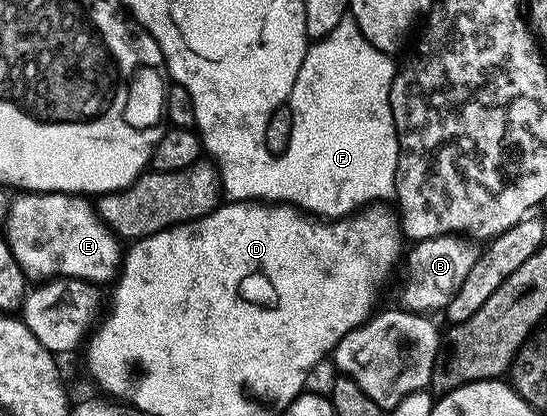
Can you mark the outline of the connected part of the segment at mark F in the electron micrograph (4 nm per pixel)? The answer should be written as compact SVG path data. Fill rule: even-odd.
M349 16L342 18L340 24L336 24L336 28L332 28L332 32L328 32L328 36L317 39L307 49L304 64L300 64L300 72L294 81L288 103L292 111L292 136L288 140L285 150L278 153L272 152L267 158L262 158L262 162L270 162L270 166L258 166L258 158L242 158L242 162L238 162L238 158L234 158L234 166L230 166L230 162L226 162L226 166L216 166L221 193L232 202L289 204L322 220L344 218L369 207L371 204L385 203L382 202L385 198L393 199L396 168L398 167L398 133L396 132L396 124L392 116L392 104L390 103L390 93L396 73L396 62L394 66L394 61L395 59L391 55L380 52L380 48L376 48L366 39L364 32L360 32L360 28L355 24L353 18Z

